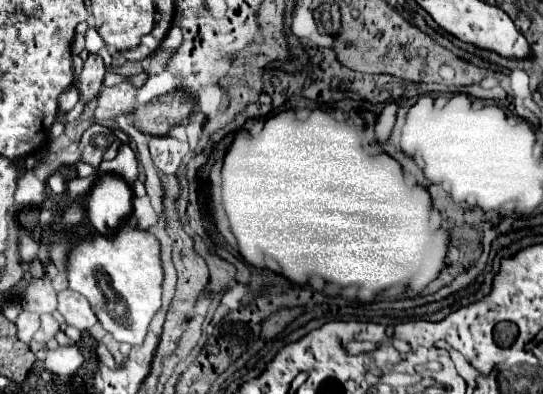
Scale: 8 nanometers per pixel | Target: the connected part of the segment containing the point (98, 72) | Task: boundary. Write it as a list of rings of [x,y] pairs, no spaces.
[[[89,54],[89,58],[83,64],[83,72],[75,78],[75,88],[79,90],[79,98],[87,104],[93,98],[97,98],[101,84],[103,84],[103,76],[105,76],[105,64],[99,56]]]

